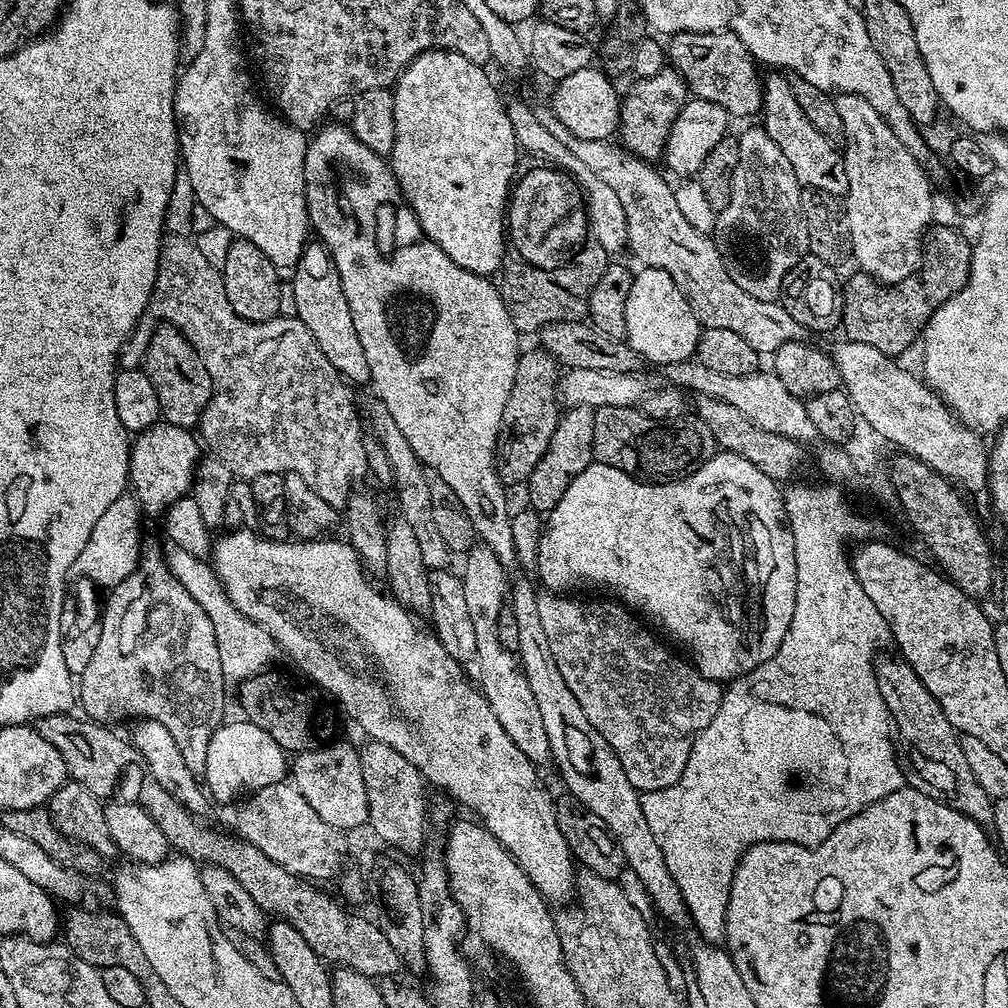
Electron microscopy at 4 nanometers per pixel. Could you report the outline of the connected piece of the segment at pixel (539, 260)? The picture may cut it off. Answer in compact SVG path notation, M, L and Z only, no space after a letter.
M543 167L522 174L511 189L506 208L503 262L508 264L508 256L516 256L516 260L528 264L532 272L540 272L540 276L556 276L556 272L564 270L564 258L580 258L584 230L591 228L583 195L576 191L572 177L563 169Z

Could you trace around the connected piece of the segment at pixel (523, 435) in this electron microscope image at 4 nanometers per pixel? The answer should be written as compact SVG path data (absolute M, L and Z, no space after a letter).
M544 349L521 353L496 442L496 473L506 486L523 485L550 444L560 417L559 377L556 360Z

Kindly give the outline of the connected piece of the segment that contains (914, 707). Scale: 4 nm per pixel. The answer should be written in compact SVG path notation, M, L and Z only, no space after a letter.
M888 654L877 655L875 662L878 690L886 702L895 731L897 728L901 738L908 743L908 756L912 759L913 770L920 775L919 783L929 784L924 786L962 815L977 820L982 825L991 825L994 801L986 794L986 790L982 790L978 778L974 778L974 770L970 770L970 762L966 762L966 754L962 754L956 728L946 718L946 714L942 714L942 706L934 698L934 694L930 694L930 690L922 686L918 674L914 674L904 657L899 654L884 655Z

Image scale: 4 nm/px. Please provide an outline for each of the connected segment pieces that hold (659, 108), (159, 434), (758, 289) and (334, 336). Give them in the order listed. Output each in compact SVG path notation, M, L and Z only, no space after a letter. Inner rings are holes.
M665 70L663 72L659 72L658 74L654 74L653 76L641 76L635 82L637 84L634 85L628 93L623 93L620 102L620 124L618 129L618 140L619 143L623 145L623 147L627 148L628 151L634 153L634 155L640 157L640 159L649 162L656 162L656 160L659 161L661 157L663 157L664 148L668 145L668 135L670 134L670 130L674 126L674 122L678 118L678 114L682 111L682 109L684 109L685 104L687 104L690 99L690 89L688 85L684 83L684 79L680 77L680 73L675 70Z
M157 421L144 432L139 433L129 449L128 478L130 488L136 498L144 498L147 504L162 504L162 514L167 512L168 505L178 502L192 490L192 481L196 478L196 470L202 456L202 450L197 437L191 429L178 427ZM142 490L142 492L137 492Z
M764 127L748 128L744 133L739 133L738 139L740 145L738 146L738 166L734 169L734 186L730 190L730 202L715 217L714 239L718 250L722 254L724 264L730 270L730 278L734 278L734 282L738 282L738 287L741 290L746 290L746 294L752 295L753 298L776 302L779 301L780 292L784 288L786 274L790 274L790 270L794 270L794 266L803 256L809 255L808 231L804 225L804 215L800 209L800 190L802 186L794 174L794 166L790 166L790 162L786 159L786 154L782 154L782 150L778 150L778 142L774 142L774 138L770 138L770 134L766 134Z
M323 242L312 243L305 243L291 273L293 276L290 291L294 294L295 317L303 322L310 334L314 334L318 350L326 354L330 366L334 366L334 370L340 373L345 381L353 385L367 385L370 381L370 365L366 362L362 342L358 339L358 330L354 330L354 318L350 316L350 302L346 302L346 294L342 292L342 278L338 278L338 266L334 266L334 258Z

